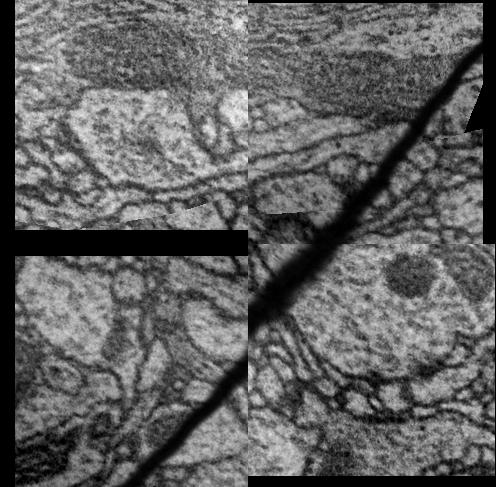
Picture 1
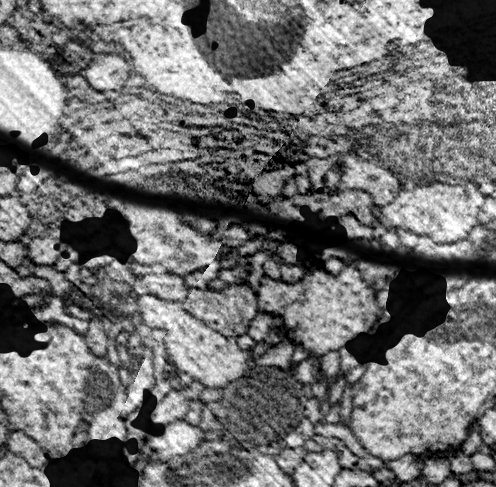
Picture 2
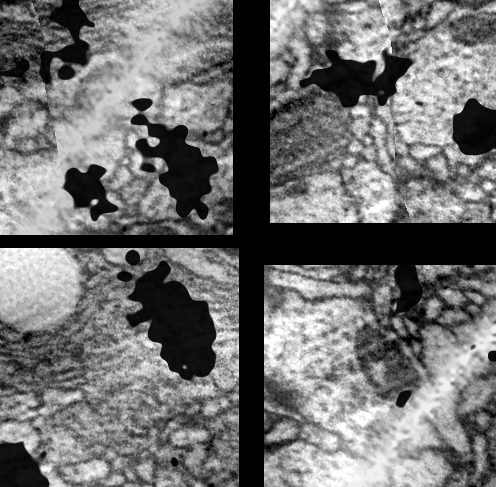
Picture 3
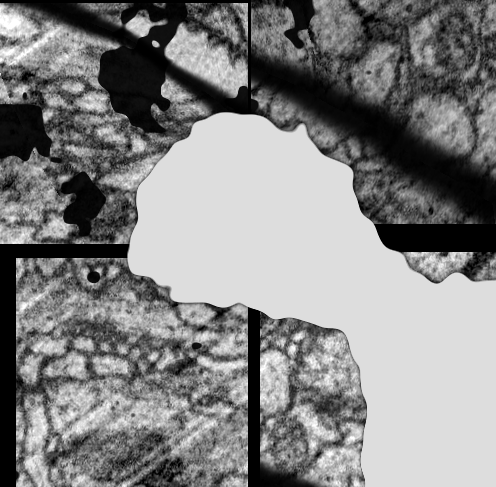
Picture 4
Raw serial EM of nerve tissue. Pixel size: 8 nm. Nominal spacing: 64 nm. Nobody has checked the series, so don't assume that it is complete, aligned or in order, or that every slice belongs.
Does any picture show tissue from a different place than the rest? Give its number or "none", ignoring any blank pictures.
4

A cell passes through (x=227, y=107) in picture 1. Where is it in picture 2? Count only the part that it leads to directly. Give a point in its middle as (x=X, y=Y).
(x=268, y=185)

